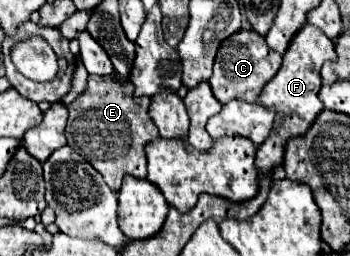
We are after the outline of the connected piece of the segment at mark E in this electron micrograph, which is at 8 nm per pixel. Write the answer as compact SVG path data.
M88 76L88 84L86 90L68 106L68 124L66 124L66 138L68 138L68 146L72 146L80 156L86 156L86 160L104 176L106 184L118 192L122 186L122 178L124 176L136 176L136 178L146 178L146 152L144 146L158 140L158 128L154 126L150 114L148 114L148 106L150 106L150 98L138 98L134 100L132 96L134 86L118 76Z

